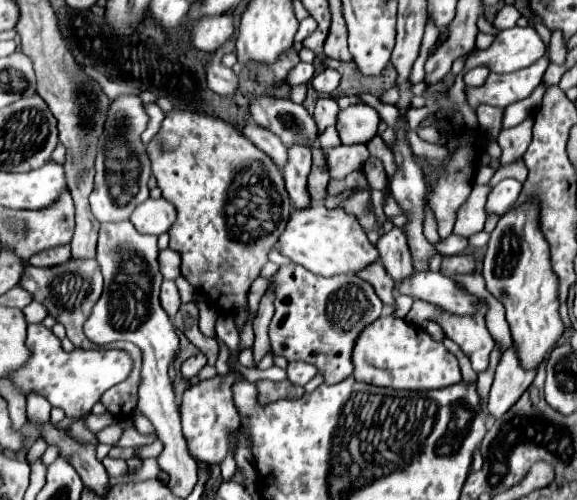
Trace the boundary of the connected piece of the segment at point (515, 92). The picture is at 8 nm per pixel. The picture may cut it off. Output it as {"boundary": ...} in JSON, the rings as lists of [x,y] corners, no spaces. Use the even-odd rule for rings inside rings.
{"boundary":[[[541,57],[539,61],[535,61],[535,65],[529,65],[527,69],[519,69],[515,73],[507,73],[507,75],[489,73],[485,85],[465,89],[469,107],[473,111],[477,111],[479,105],[507,107],[515,101],[529,97],[533,89],[541,83],[547,65],[549,65],[547,59]]]}

